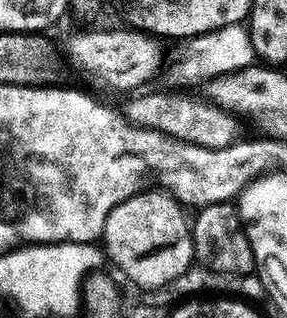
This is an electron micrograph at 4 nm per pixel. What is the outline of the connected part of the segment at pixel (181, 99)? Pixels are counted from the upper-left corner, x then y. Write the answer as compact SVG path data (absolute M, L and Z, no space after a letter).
M164 89L162 93L144 94L131 98L134 100L124 108L127 118L139 127L152 128L163 135L202 145L203 148L226 148L239 138L239 118L231 111L226 111L201 96L198 98L192 96L195 94L172 89Z

